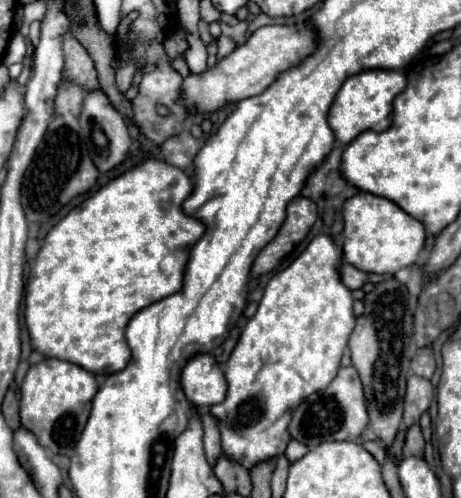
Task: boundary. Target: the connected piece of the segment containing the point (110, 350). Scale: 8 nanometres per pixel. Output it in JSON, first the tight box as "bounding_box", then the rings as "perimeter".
{"bounding_box":[24,157,206,375],"perimeter":[[[148,157],[100,187],[50,229],[30,269],[24,299],[24,319],[36,351],[102,375],[116,373],[128,365],[130,349],[124,337],[128,321],[140,309],[182,289],[190,247],[206,231],[200,219],[186,215],[182,209],[192,189],[194,185],[182,169]]]}

